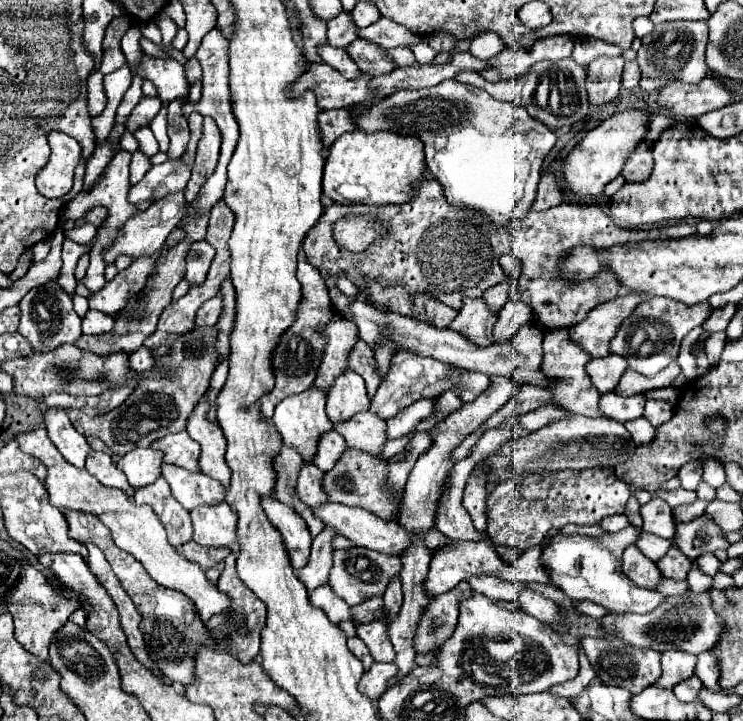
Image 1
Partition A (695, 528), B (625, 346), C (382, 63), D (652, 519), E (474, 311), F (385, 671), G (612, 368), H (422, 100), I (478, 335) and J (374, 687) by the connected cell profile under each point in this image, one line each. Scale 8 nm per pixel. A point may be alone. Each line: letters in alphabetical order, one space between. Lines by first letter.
A
B
C
D
E I
F J
G
H

